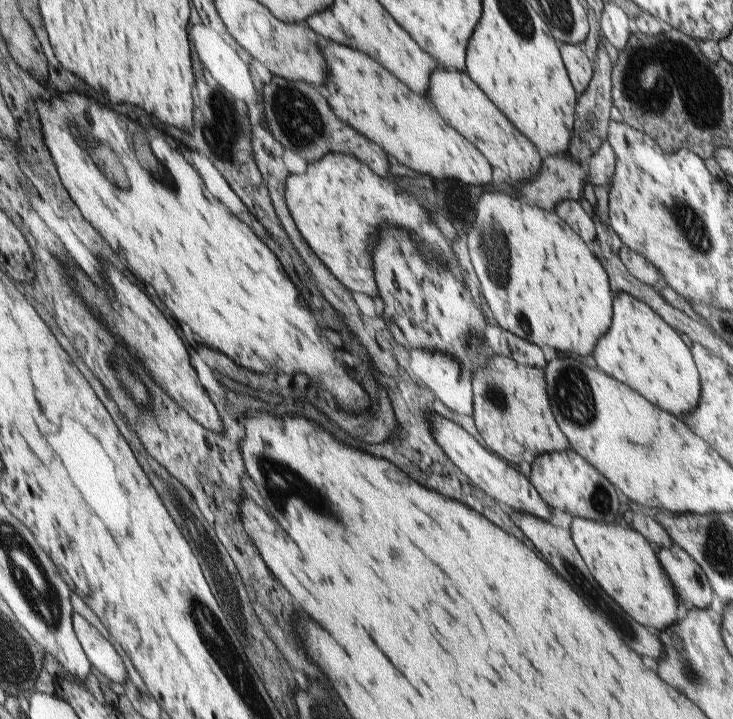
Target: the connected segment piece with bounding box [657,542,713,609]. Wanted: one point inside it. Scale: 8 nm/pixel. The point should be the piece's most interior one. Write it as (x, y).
(689, 581)

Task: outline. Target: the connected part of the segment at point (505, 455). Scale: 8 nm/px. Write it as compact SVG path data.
M498 355L492 359L485 369L472 375L473 408L472 418L486 444L486 448L502 457L505 461L514 464L527 462L530 466L533 460L545 453L564 453L569 446L569 440L560 430L547 395L547 382L544 372L537 368L522 366L514 359Z

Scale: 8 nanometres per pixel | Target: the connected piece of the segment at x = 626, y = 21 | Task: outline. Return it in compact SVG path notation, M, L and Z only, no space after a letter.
M612 1L605 4L600 16L600 26L604 40L612 51L623 49L628 44L628 39L632 34L630 18Z

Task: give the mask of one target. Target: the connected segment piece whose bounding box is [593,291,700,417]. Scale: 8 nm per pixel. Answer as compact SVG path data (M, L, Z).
M624 291L618 293L614 303L613 324L609 332L601 337L593 354L598 369L629 385L658 408L682 417L696 410L700 400L700 375L696 363L692 360L690 348L682 342L676 330L666 320L660 318L659 313L646 306L645 301L638 300L637 297Z

